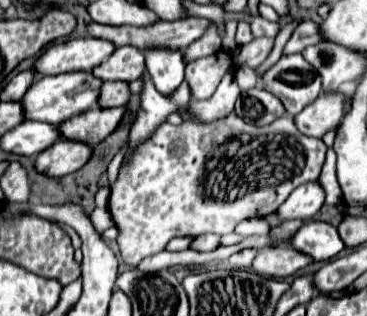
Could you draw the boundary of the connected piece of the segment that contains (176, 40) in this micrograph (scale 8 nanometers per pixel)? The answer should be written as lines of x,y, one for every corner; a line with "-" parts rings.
184,18
176,22
158,22
154,26
136,28
136,26
104,26
90,22
86,26
88,36
102,38
114,46
134,46
138,50
166,48
166,50
184,50
188,44
198,40
210,22
206,18

